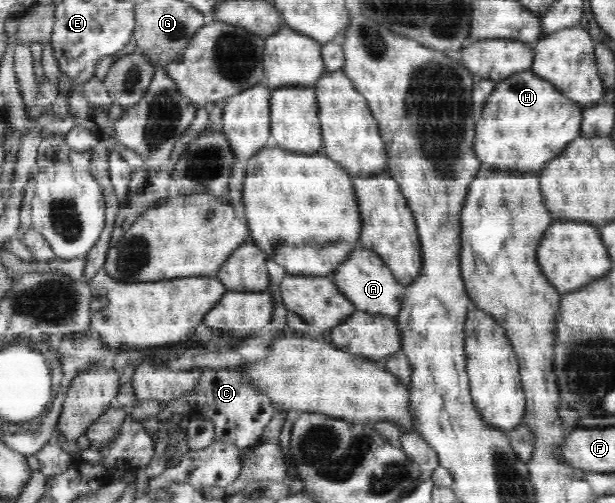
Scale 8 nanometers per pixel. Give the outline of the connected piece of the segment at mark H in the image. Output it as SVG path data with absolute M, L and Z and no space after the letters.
M530 69L516 72L496 83L482 111L482 118L476 124L475 148L477 159L491 168L507 170L513 173L539 172L553 158L560 156L569 143L573 143L581 135L584 109L576 104L571 97L564 93L552 81L537 76Z

